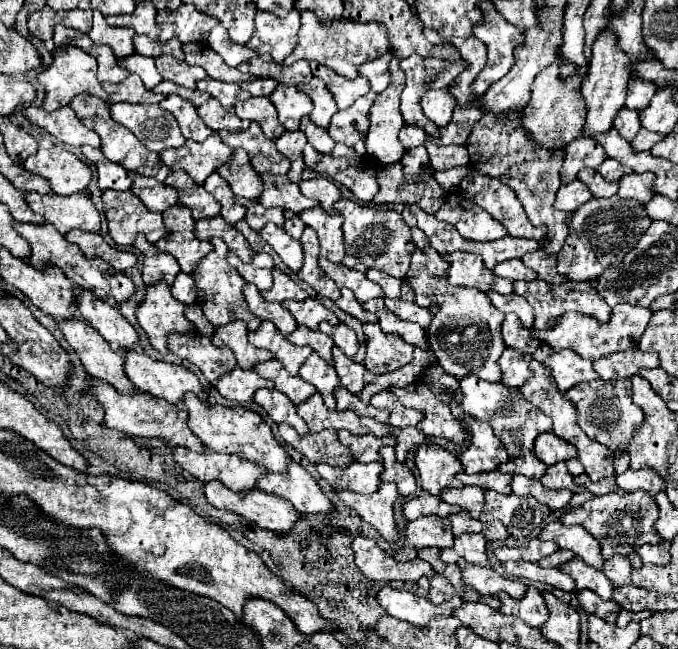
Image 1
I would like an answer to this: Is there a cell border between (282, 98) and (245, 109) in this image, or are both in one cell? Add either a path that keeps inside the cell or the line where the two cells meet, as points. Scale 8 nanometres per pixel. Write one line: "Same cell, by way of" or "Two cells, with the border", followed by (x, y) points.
Two cells, with the border (269, 97), (270, 101), (273, 103), (273, 106), (275, 106), (275, 108), (277, 109), (279, 122), (281, 123), (281, 126), (285, 128), (286, 131)

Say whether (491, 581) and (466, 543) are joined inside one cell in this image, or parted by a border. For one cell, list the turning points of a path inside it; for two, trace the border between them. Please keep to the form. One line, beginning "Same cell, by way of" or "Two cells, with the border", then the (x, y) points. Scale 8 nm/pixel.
Two cells, with the border (457, 563), (458, 561), (460, 561), (461, 558), (464, 558), (467, 562), (470, 562), (471, 564), (478, 564), (479, 566), (490, 567)

